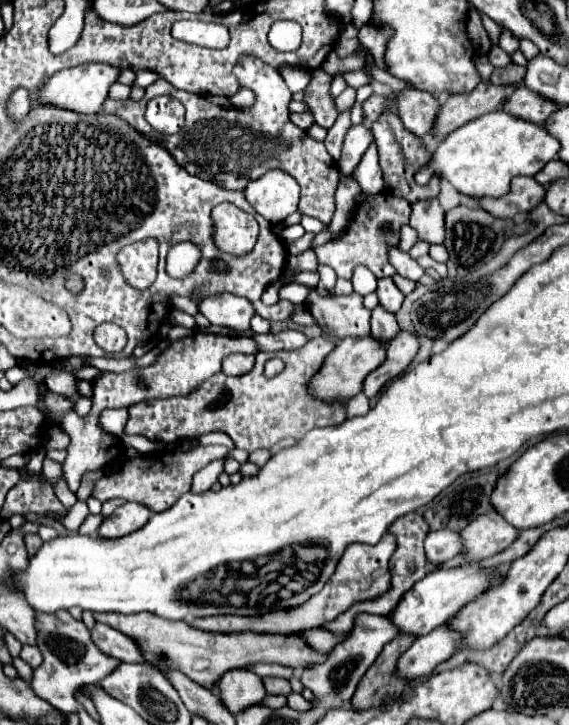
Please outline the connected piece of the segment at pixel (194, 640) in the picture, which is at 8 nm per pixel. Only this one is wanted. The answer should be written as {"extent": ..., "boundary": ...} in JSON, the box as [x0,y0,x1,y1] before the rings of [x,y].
{"extent":[94,613,324,688],"boundary":[[[94,613],[96,622],[108,624],[126,636],[132,636],[150,662],[158,662],[160,656],[166,656],[168,668],[178,668],[204,688],[210,688],[218,682],[218,678],[232,668],[246,668],[254,662],[276,662],[290,668],[302,668],[306,664],[322,662],[324,656],[310,650],[298,636],[294,634],[256,634],[256,632],[238,632],[238,634],[214,634],[188,626],[186,622],[172,622],[158,618],[156,614]]]}

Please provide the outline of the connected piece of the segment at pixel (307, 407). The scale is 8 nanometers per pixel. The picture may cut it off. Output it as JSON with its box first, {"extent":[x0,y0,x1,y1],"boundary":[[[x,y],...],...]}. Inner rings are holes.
{"extent":[124,338,346,452],"boundary":[[[312,338],[302,348],[290,352],[258,352],[252,372],[242,376],[214,374],[208,378],[194,394],[186,398],[166,398],[140,402],[130,406],[130,420],[124,428],[126,434],[142,434],[154,442],[172,442],[180,438],[196,438],[196,434],[224,432],[228,434],[236,448],[246,452],[264,450],[274,446],[282,438],[300,440],[312,428],[336,426],[346,420],[346,406],[324,404],[306,392],[306,382],[322,366],[324,356],[334,348],[328,338]],[[278,356],[286,368],[272,380],[266,380],[262,370],[264,362]]]}

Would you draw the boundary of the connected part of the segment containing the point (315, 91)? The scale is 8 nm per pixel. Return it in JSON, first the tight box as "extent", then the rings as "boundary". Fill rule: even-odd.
{"extent":[304,68,338,128],"boundary":[[[318,68],[312,74],[312,82],[306,88],[306,100],[304,100],[312,108],[316,124],[322,128],[330,128],[338,118],[334,100],[330,100],[328,96],[328,86],[330,86],[330,76]]]}

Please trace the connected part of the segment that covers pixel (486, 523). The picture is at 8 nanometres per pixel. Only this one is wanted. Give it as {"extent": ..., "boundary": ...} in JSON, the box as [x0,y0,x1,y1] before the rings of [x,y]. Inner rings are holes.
{"extent":[460,510,516,562],"boundary":[[[490,510],[482,518],[476,518],[460,532],[462,556],[466,562],[480,562],[484,558],[502,552],[516,540],[516,528],[512,528],[500,514]]]}

